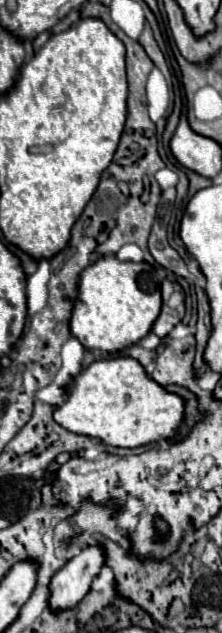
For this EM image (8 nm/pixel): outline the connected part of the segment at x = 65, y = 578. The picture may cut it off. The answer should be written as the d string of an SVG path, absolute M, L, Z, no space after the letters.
M85 546L73 556L61 572L51 578L51 608L67 610L75 608L91 588L91 580L99 574L105 564L103 546Z

